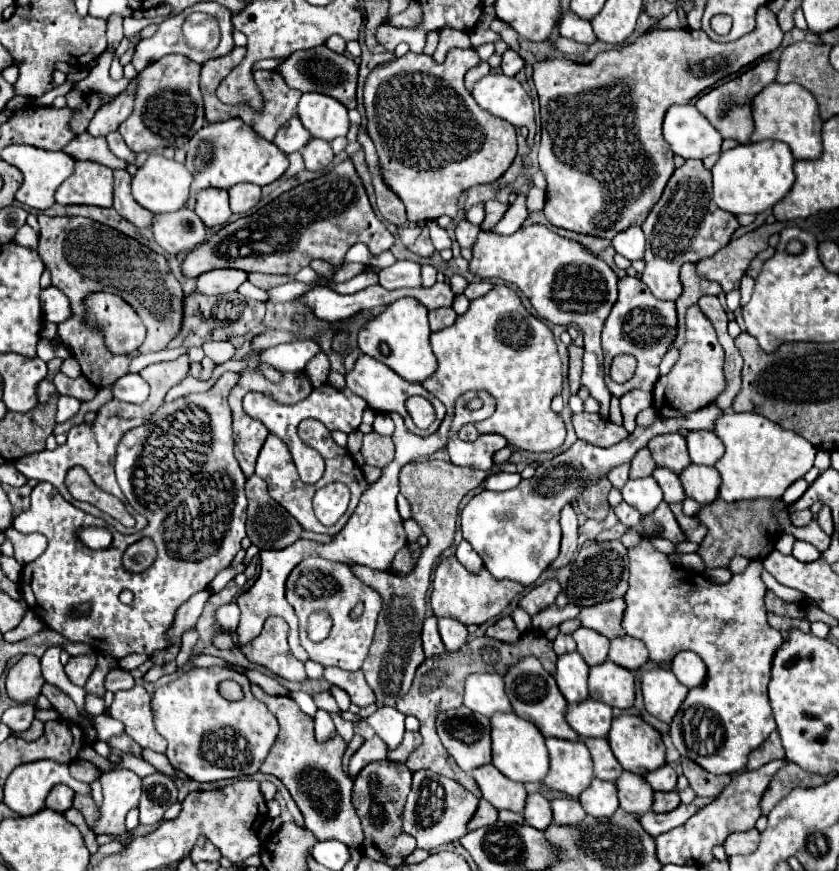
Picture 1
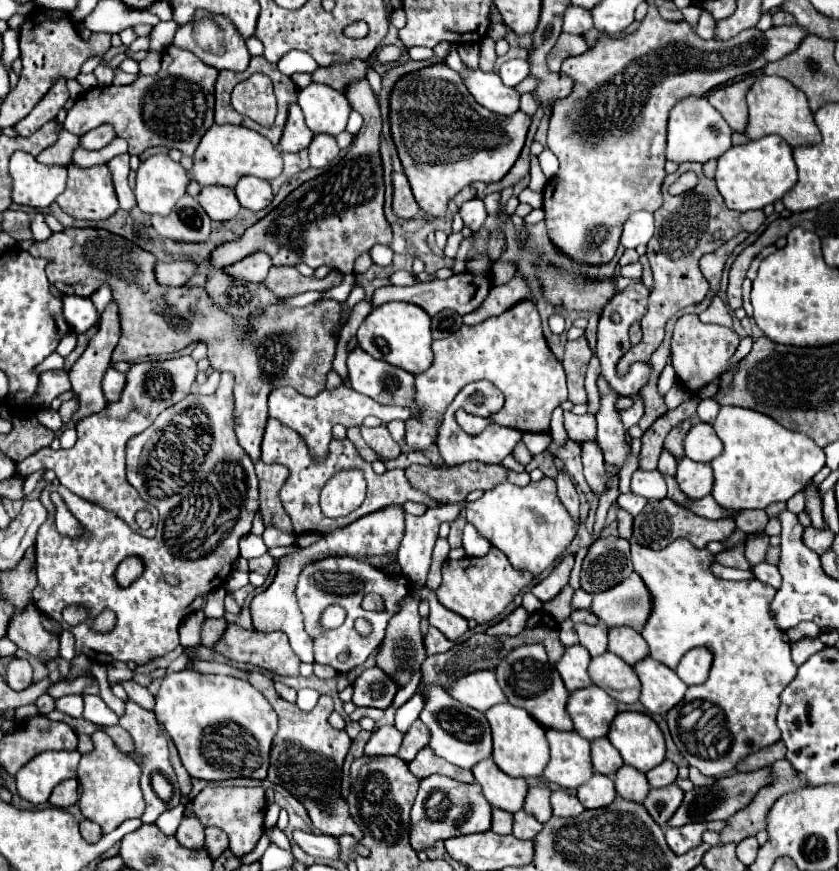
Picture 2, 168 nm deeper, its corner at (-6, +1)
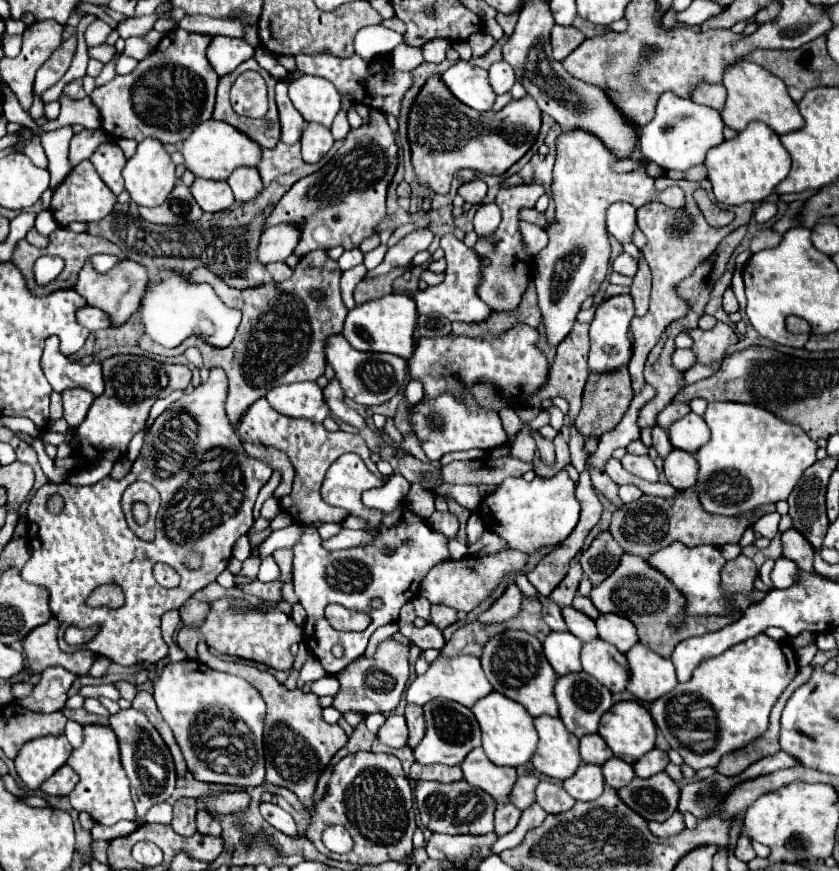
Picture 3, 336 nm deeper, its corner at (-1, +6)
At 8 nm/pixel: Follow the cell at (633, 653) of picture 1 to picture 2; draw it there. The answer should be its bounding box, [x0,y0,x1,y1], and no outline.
[608,627,650,665]

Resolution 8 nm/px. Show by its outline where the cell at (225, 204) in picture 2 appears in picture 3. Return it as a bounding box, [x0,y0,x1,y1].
[191,178,235,212]

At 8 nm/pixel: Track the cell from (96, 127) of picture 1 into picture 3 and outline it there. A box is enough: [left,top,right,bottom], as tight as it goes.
[69,130,109,166]

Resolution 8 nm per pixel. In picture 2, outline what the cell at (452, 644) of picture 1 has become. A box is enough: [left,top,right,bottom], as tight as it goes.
[418,587,468,641]

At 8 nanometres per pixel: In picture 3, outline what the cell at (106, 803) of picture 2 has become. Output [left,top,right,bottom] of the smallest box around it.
[67,726,135,826]

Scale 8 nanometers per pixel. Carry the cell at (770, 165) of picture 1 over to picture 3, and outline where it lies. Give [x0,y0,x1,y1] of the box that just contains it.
[705,122,791,204]

